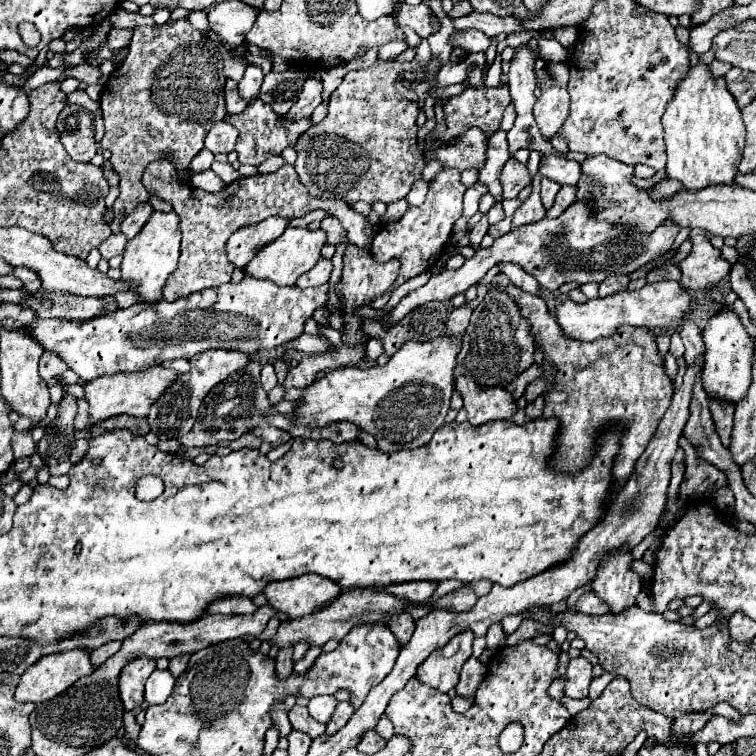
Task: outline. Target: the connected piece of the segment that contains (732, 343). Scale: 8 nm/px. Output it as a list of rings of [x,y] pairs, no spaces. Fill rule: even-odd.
[[[724,306],[720,314],[714,314],[704,330],[702,330],[702,340],[706,344],[706,354],[704,354],[704,370],[702,370],[702,384],[708,394],[714,394],[718,398],[724,398],[732,404],[736,404],[744,394],[748,392],[748,386],[752,382],[752,352],[754,344],[752,338],[748,336],[744,324],[736,316],[736,312],[730,306]]]

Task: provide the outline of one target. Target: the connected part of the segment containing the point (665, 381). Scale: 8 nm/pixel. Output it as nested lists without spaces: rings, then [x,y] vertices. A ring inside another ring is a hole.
[[[502,272],[496,274],[490,282],[488,288],[498,288],[504,294],[512,296],[522,318],[530,324],[530,334],[534,338],[534,344],[542,348],[546,362],[554,368],[554,378],[548,382],[548,390],[544,394],[546,398],[546,406],[544,406],[544,418],[558,418],[560,420],[560,434],[558,434],[558,446],[556,446],[556,458],[552,458],[552,470],[560,470],[560,472],[578,472],[582,470],[590,458],[594,456],[596,450],[596,436],[608,426],[608,422],[624,422],[624,432],[620,438],[620,454],[616,456],[614,462],[614,494],[628,482],[628,478],[634,472],[634,464],[640,458],[640,454],[646,450],[660,418],[664,416],[666,408],[670,406],[672,400],[672,380],[666,376],[664,372],[664,360],[658,354],[658,346],[656,346],[656,334],[652,330],[640,330],[640,328],[632,328],[632,326],[620,326],[620,330],[616,330],[614,336],[608,338],[598,338],[594,342],[580,342],[580,340],[570,340],[564,334],[560,334],[560,326],[556,322],[556,318],[548,312],[546,302],[536,296],[536,294],[528,294],[520,288],[516,288],[508,276],[504,276]]]

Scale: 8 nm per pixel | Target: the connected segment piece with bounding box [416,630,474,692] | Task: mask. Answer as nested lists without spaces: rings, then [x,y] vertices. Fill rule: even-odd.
[[[464,630],[464,634],[456,634],[452,642],[434,650],[430,658],[422,662],[416,678],[440,692],[448,692],[450,688],[454,688],[460,678],[462,664],[472,656],[472,640],[474,634],[470,630]]]

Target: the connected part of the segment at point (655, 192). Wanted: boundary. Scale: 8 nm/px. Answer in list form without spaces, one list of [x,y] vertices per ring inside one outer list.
[[[664,178],[660,184],[656,184],[654,188],[650,188],[648,192],[656,198],[656,196],[672,196],[672,194],[676,194],[680,188],[682,188],[680,182],[672,180],[672,178]]]

